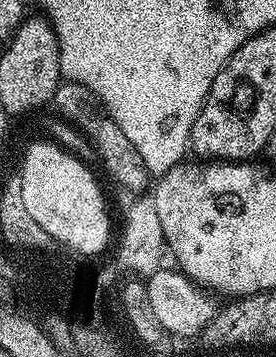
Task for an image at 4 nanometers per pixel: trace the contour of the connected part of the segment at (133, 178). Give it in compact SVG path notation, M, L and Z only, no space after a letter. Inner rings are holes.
M63 80L54 93L52 105L53 108L58 108L56 110L58 117L67 124L73 125L90 142L97 160L99 162L102 160L103 167L130 192L130 195L141 195L147 192L148 174L140 159L140 151L136 151L136 147L132 147L128 135L124 135L124 131L120 131L120 127L116 127L116 123L110 118L109 113L98 102L98 97L92 95L92 91L88 91L88 87L75 81Z

